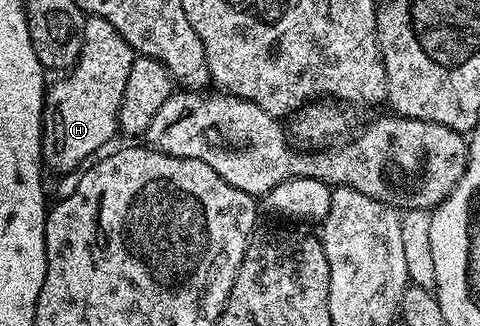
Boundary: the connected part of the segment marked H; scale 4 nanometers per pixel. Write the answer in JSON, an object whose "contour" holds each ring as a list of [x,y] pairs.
{"contour":[[[86,17],[79,61],[43,97],[43,162],[50,171],[71,172],[78,164],[86,165],[117,136],[121,98],[135,57],[125,38],[105,18]]]}

